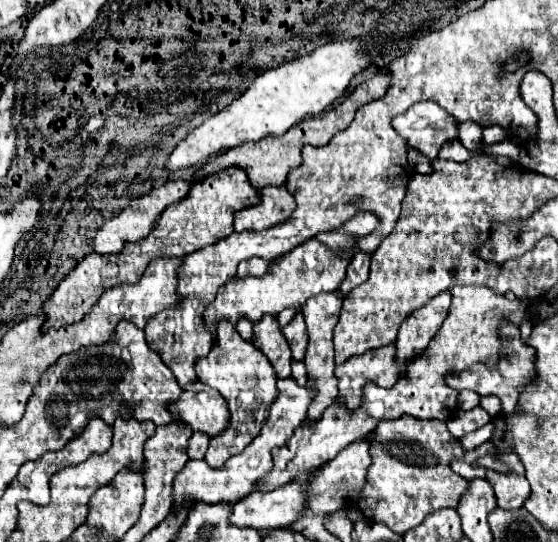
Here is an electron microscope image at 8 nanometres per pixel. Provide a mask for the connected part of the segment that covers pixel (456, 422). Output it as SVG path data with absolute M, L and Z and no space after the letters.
M474 407L474 409L470 409L470 411L456 411L456 413L452 413L452 415L448 417L446 425L448 425L448 431L450 431L456 439L460 439L460 437L464 437L466 433L472 433L472 431L484 427L490 419L492 419L492 417L490 417L484 409Z

